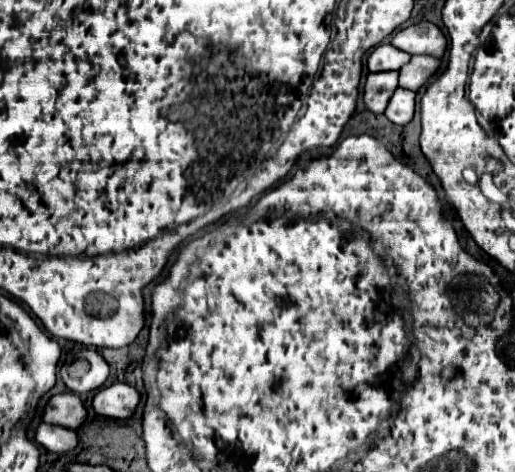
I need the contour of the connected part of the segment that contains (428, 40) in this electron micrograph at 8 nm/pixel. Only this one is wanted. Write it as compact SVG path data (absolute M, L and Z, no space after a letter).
M418 23L410 25L392 37L392 45L410 53L410 55L432 55L442 57L446 51L446 37L434 23Z

